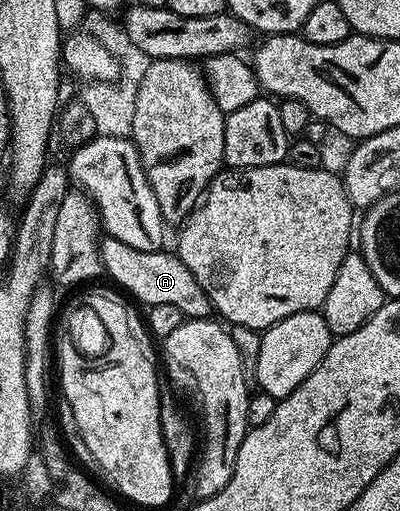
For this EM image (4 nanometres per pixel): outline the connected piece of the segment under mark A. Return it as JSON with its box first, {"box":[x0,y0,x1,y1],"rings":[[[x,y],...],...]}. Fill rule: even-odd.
{"box":[99,237,214,319],"rings":[[[111,237],[101,238],[99,242],[103,270],[117,283],[113,284],[127,292],[133,300],[141,299],[148,307],[175,305],[176,308],[182,309],[185,317],[190,319],[206,319],[213,314],[214,308],[212,302],[208,300],[208,294],[204,292],[202,285],[198,285],[194,273],[186,269],[179,254],[167,255],[167,250],[164,249],[159,251],[134,249]]]}

